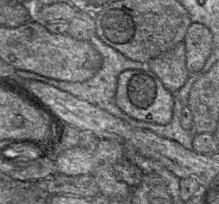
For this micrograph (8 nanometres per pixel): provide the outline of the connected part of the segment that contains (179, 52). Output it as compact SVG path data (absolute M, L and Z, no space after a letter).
M184 42L178 43L169 51L148 61L146 64L171 93L185 84L190 73L186 67L186 47Z

